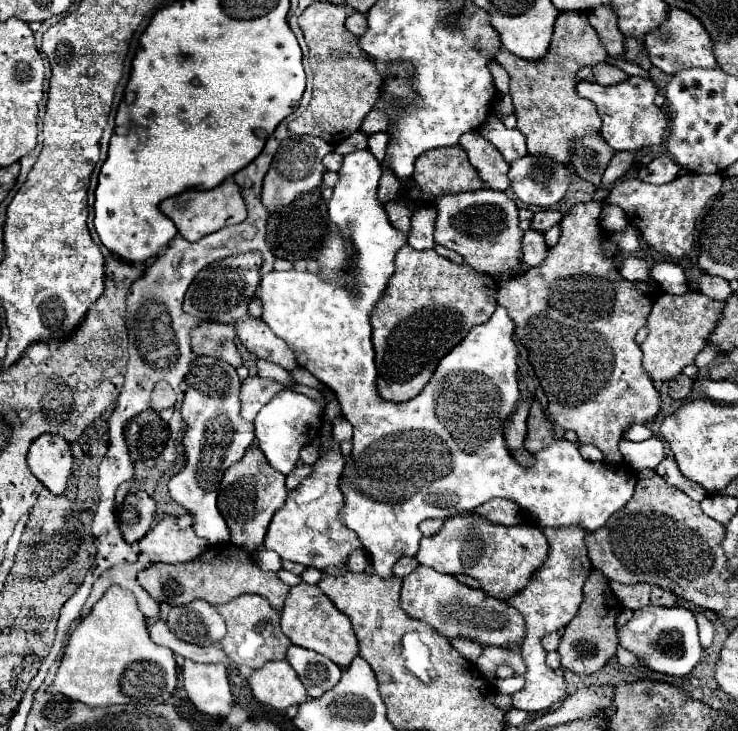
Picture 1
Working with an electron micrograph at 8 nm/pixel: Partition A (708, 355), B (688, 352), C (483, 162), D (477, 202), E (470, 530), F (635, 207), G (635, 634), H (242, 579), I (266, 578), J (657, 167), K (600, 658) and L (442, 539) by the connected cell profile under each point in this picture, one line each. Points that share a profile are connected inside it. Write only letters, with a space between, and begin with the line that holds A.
A
B
C
D
E L
F
G
H I
J
K

